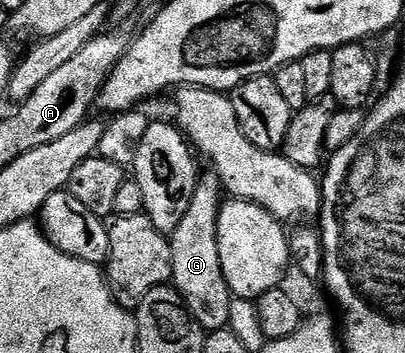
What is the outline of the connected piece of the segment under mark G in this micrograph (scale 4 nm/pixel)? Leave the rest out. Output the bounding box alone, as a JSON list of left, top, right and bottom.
[169,172,233,331]

